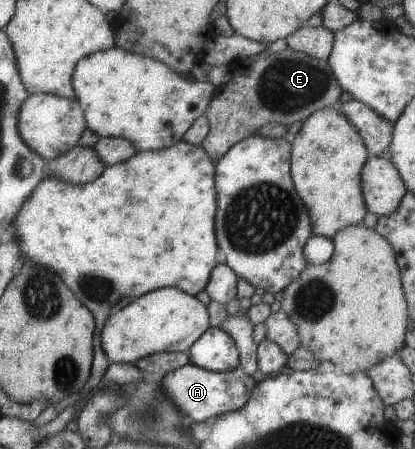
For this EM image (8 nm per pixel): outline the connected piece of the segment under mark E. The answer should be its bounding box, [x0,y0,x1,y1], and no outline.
[200,47,342,163]

